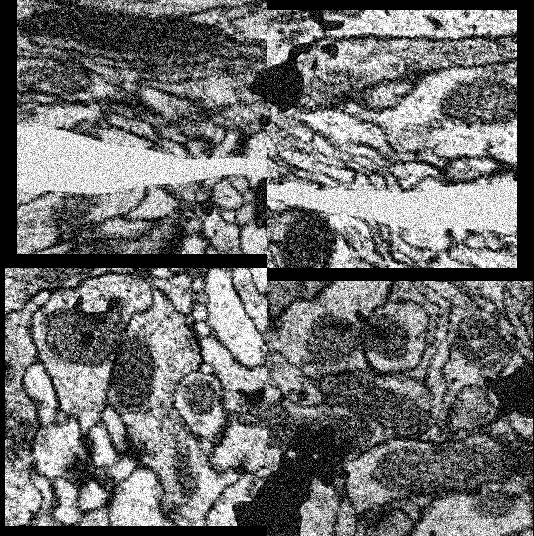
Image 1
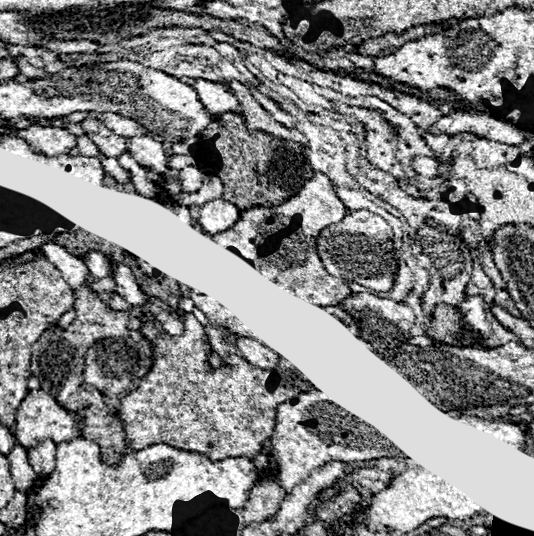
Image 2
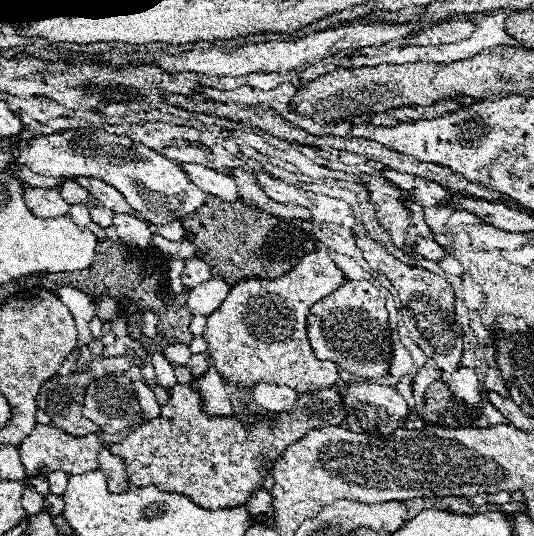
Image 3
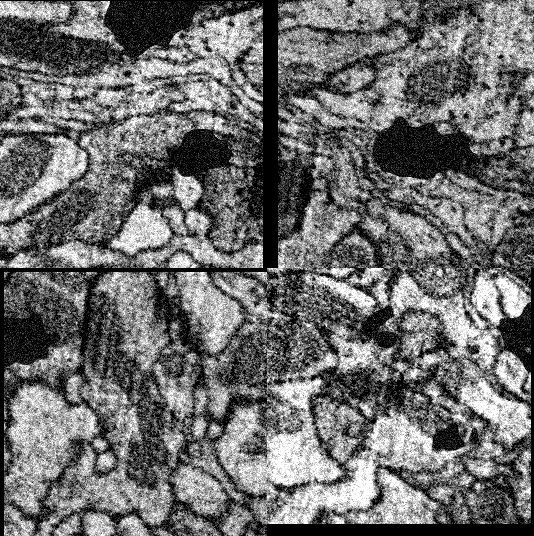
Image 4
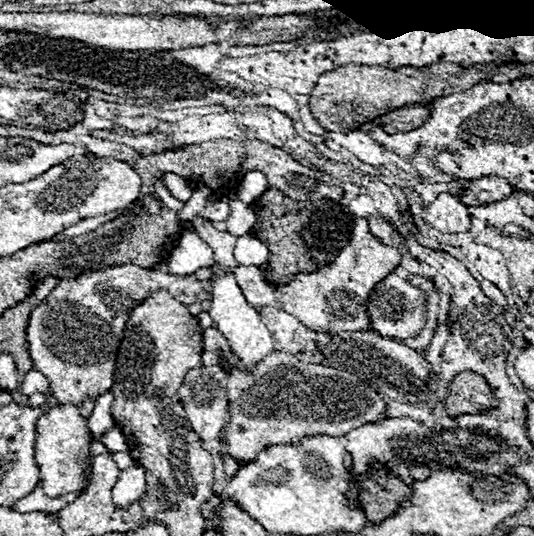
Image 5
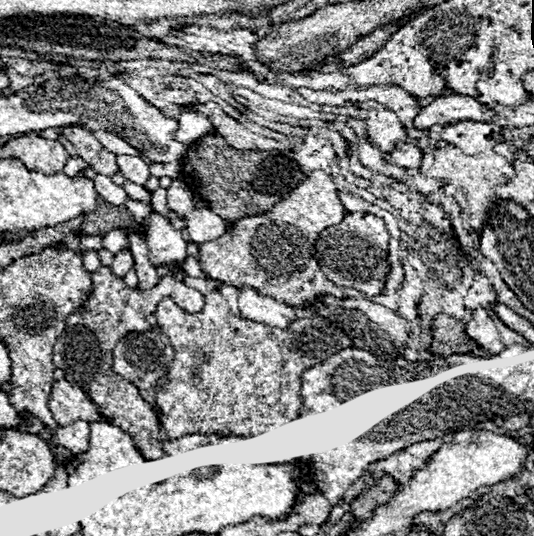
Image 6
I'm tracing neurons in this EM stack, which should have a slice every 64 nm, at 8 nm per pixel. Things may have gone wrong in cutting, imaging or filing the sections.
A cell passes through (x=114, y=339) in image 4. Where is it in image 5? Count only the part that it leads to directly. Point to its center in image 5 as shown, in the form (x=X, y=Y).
(x=162, y=340)

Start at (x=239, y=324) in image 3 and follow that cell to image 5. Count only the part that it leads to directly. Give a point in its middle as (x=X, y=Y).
(x=335, y=299)

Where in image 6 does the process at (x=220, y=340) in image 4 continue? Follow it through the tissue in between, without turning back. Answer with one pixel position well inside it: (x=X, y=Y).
(x=165, y=245)

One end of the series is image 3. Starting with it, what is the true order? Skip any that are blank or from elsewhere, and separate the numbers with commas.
3, 2, 6, 1, 5, 4

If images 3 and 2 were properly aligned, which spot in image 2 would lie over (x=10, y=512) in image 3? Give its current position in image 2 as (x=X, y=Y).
(x=1, y=490)

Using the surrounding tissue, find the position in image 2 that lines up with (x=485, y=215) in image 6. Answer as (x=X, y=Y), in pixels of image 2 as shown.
(x=489, y=223)

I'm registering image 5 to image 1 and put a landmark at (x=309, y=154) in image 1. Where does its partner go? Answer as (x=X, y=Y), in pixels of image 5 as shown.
(x=340, y=163)

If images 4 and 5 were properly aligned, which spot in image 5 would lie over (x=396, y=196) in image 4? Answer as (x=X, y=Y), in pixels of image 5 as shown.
(x=430, y=241)

